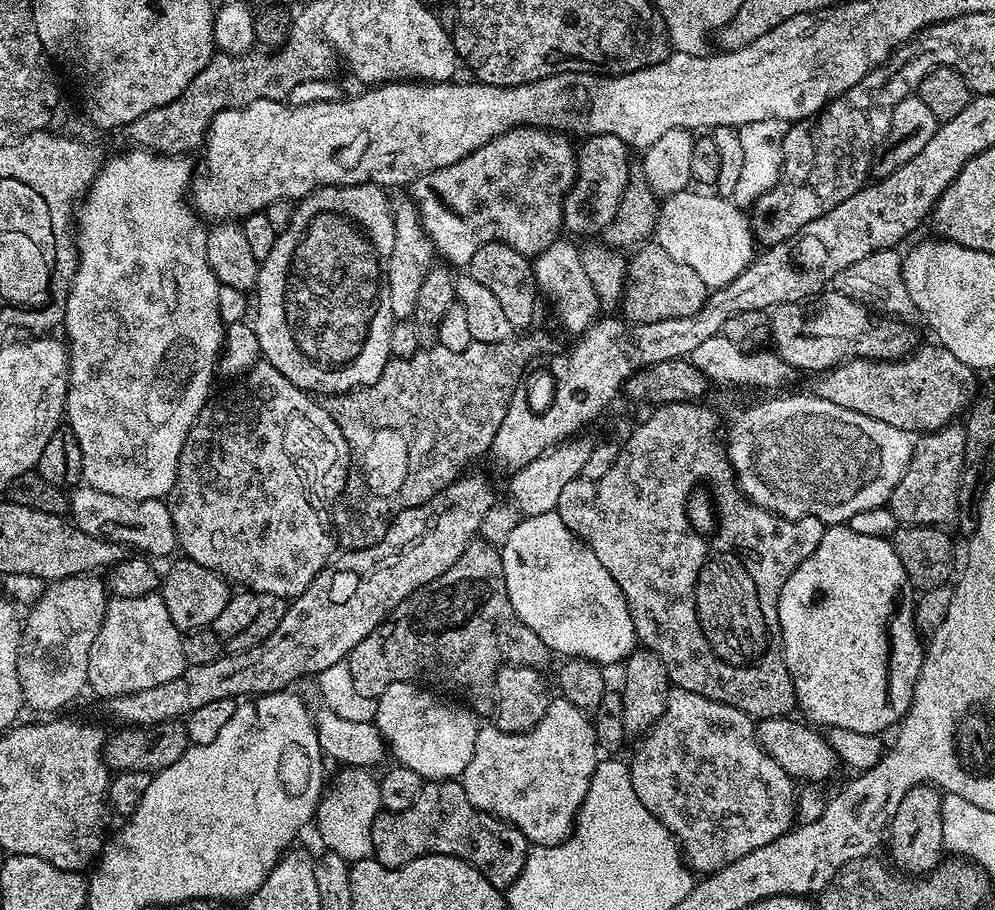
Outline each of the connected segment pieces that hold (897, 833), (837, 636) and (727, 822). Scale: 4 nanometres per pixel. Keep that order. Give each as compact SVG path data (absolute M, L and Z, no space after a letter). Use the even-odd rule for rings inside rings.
M933 785L912 787L903 796L898 810L892 815L888 831L889 861L897 871L908 876L925 876L941 863L944 856L941 797Z
M847 526L829 527L822 542L818 542L818 550L814 550L814 554L810 554L810 558L806 558L806 562L802 562L802 566L798 566L798 570L794 570L790 578L786 578L786 586L782 586L782 594L778 598L778 622L784 643L784 661L792 679L799 711L804 711L813 725L824 730L841 727L842 730L857 731L858 734L866 735L884 734L887 728L892 730L899 725L912 705L914 686L918 682L918 674L924 661L925 645L922 643L921 633L916 630L917 599L917 593L906 578L906 570L902 570L902 562L898 562L898 554L891 543L885 538L869 538L867 534L854 534L854 530Z
M673 687L668 693L666 710L662 714L662 718L656 720L653 728L644 733L642 739L637 744L640 745L637 746L632 760L630 759L634 794L638 794L638 802L642 802L642 806L646 806L646 810L650 810L650 814L654 814L654 818L658 822L662 822L662 826L666 826L669 832L676 837L684 863L693 873L711 874L717 872L720 868L726 867L730 862L738 862L738 858L750 854L750 850L754 850L758 846L766 846L770 842L777 840L779 836L785 836L793 827L794 821L792 819L797 819L798 816L797 785L792 777L788 776L786 770L782 766L778 766L778 762L774 762L774 758L770 758L770 754L766 754L766 750L760 745L759 738L756 737L756 724L753 717L747 716L742 710L717 700L711 700L702 694L694 694L690 690Z

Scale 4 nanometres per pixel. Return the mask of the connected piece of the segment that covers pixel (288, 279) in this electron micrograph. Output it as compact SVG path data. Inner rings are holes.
M332 184L329 188L317 188L315 192L305 196L293 207L291 222L277 235L274 250L270 250L270 254L260 265L260 273L254 289L254 295L256 295L256 300L254 296L254 316L256 312L254 331L260 343L261 357L277 368L286 378L290 378L294 386L304 389L309 394L317 394L316 392L339 394L358 388L367 388L378 378L378 374L382 374L382 370L392 356L390 334L394 317L390 310L390 286L388 285L386 258L394 246L396 218L393 201L388 201L387 195L389 196L389 193L379 184L355 184L354 186Z

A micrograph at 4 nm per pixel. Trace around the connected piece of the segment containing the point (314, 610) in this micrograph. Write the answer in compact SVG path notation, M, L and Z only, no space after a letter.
M471 474L461 476L455 484L446 486L422 506L402 510L397 516L393 516L386 534L374 546L345 551L340 560L340 569L333 574L332 581L324 585L319 579L310 582L304 593L289 603L282 622L278 622L278 630L274 630L274 634L270 634L270 638L266 638L259 648L245 652L233 651L230 656L221 654L214 662L206 662L202 666L190 664L182 674L178 674L178 678L162 682L162 686L150 686L150 690L111 697L107 701L109 714L120 726L143 726L180 720L194 710L202 710L202 706L210 702L255 698L266 696L270 692L282 692L290 686L287 684L292 684L303 676L315 678L329 666L345 663L354 646L358 646L358 642L362 642L362 638L366 638L366 634L378 627L403 600L410 598L410 594L414 594L422 586L446 574L446 570L450 570L450 566L454 566L454 562L462 558L469 544L477 539L483 519L497 500L492 493L492 484L486 477Z

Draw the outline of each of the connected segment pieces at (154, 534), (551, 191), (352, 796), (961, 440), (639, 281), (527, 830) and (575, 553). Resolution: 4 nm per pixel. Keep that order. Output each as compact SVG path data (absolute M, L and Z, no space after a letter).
M80 486L71 493L68 512L73 525L94 538L124 544L129 550L135 550L148 558L168 556L177 551L176 531L170 518L170 510L163 499L159 500L123 500L112 494L102 494L87 486Z
M514 128L510 132L505 132L496 140L491 140L486 146L474 150L466 158L462 158L445 168L434 170L430 174L422 174L422 178L418 178L410 185L410 192L412 192L410 193L410 199L416 205L416 209L420 211L420 224L424 228L424 233L432 241L435 255L437 257L440 255L444 259L441 261L447 262L449 265L457 266L456 264L460 264L460 266L467 266L470 258L474 258L474 254L478 254L478 250L482 250L482 246L486 246L490 242L508 244L529 258L535 258L540 252L546 250L561 235L564 222L564 196L571 190L576 177L577 149L575 147L571 148L568 143L570 143L570 140L567 135L553 134L543 128Z
M344 766L339 769L336 776L337 788L327 793L321 799L320 805L316 807L314 817L314 828L320 831L320 840L325 845L325 849L336 852L346 861L355 862L357 860L367 860L372 856L372 827L374 818L382 810L380 807L380 782L367 768L354 768Z
M953 422L946 428L921 435L915 441L912 461L902 474L890 507L897 525L918 528L948 526L957 519L960 511L960 480L964 476L966 434L959 423Z
M649 242L635 249L628 261L628 281L624 287L622 312L634 324L662 322L671 316L682 318L702 310L709 295L708 285L698 278L698 274L694 274L694 270L690 270L690 266L674 262L674 258L670 258L670 254L666 254L660 244Z
M556 698L549 703L548 712L531 732L504 733L495 726L481 727L476 733L474 754L462 774L462 783L466 798L479 812L489 812L505 824L513 824L533 845L549 848L572 835L597 763L592 720L568 700Z
M558 513L530 516L526 522L519 522L510 538L504 541L500 561L504 585L516 611L516 618L530 626L530 630L534 630L534 634L538 634L538 638L542 638L544 645L553 653L569 652L566 653L569 657L591 660L597 665L601 665L602 660L611 660L619 665L632 655L634 622L624 597L618 594L614 581L608 579L606 566L602 566L598 558L592 556L592 551L568 530Z

